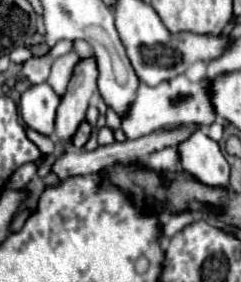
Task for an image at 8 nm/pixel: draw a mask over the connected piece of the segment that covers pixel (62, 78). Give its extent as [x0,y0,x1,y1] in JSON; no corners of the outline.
[48,52,80,96]

